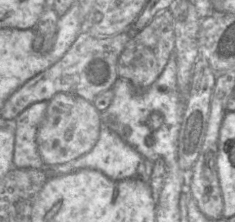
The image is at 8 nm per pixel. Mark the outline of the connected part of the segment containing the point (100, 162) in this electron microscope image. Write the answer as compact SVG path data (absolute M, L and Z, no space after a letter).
M102 123L99 139L90 152L70 162L46 167L46 169L50 174L66 174L80 169L93 169L102 172L114 181L139 178L146 183L150 183L153 164L154 162L143 157L132 146L123 141L117 133Z

